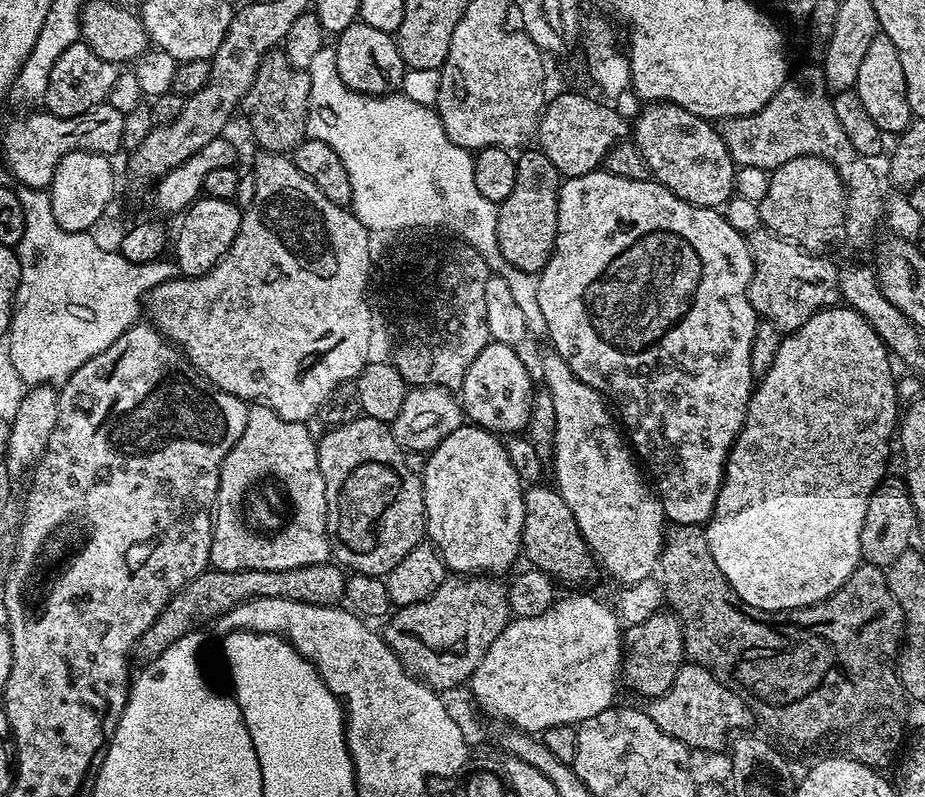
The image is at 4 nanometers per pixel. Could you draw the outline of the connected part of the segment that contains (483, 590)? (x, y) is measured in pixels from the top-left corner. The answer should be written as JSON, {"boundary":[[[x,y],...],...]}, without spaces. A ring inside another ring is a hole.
{"boundary":[[[484,574],[449,575],[436,587],[434,594],[430,594],[430,598],[414,602],[405,608],[396,608],[387,617],[383,625],[385,628],[382,628],[383,638],[410,675],[441,694],[447,693],[447,688],[467,685],[471,681],[476,667],[482,662],[482,658],[486,658],[486,650],[490,650],[490,642],[494,642],[494,638],[502,634],[512,616],[507,587],[496,580],[499,579],[489,578]]]}

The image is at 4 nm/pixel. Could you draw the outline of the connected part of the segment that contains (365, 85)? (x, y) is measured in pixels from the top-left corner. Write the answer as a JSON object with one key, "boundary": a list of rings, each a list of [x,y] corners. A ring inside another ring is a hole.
{"boundary":[[[357,22],[346,26],[346,30],[339,32],[335,40],[338,78],[342,78],[350,90],[367,96],[387,96],[401,91],[406,69],[393,33],[374,30],[374,26]]]}

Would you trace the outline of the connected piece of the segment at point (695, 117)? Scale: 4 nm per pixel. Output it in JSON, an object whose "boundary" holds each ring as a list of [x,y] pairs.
{"boundary":[[[652,102],[641,110],[636,124],[634,120],[630,136],[656,183],[664,185],[678,198],[696,204],[699,208],[719,209],[734,196],[733,188],[738,166],[730,158],[730,150],[726,150],[726,142],[720,137],[719,131],[698,114],[682,110],[682,106]]]}

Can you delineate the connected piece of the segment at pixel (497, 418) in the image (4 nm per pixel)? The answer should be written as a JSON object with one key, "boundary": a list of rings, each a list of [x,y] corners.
{"boundary":[[[490,342],[482,354],[470,362],[470,370],[466,370],[466,378],[458,390],[458,399],[465,417],[475,427],[493,434],[523,433],[527,429],[534,383],[523,358],[516,352],[513,345]]]}

